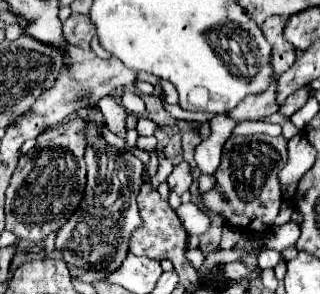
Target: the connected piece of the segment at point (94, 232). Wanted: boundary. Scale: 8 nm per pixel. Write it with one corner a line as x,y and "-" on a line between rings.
86,124
88,148
88,186
84,190
84,202
76,214
58,230
56,250
64,254
64,262
70,268
82,268
92,272
114,272
128,256
128,240
136,226
140,226
140,216
136,208
136,196
142,184
142,164
140,160
118,148
108,148
102,138
102,126

